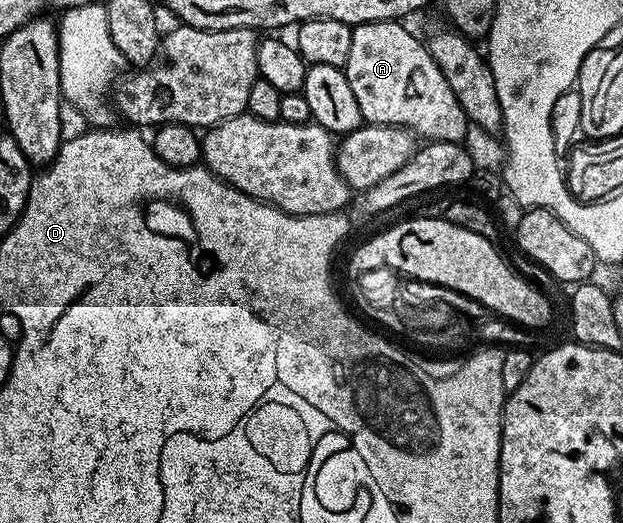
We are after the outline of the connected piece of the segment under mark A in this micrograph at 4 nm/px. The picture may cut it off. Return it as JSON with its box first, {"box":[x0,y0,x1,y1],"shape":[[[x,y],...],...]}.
{"box":[343,21,470,144],"shape":[[[400,21],[386,23],[358,23],[352,27],[350,41],[350,57],[343,67],[346,78],[350,81],[350,90],[358,101],[358,109],[362,113],[365,124],[381,123],[387,127],[403,127],[413,136],[424,141],[437,143],[463,144],[464,134],[470,131],[470,124],[462,105],[458,105],[458,97],[450,93],[450,85],[446,85],[446,77],[442,77],[442,69],[430,57],[427,46],[420,43],[404,28]]]}

